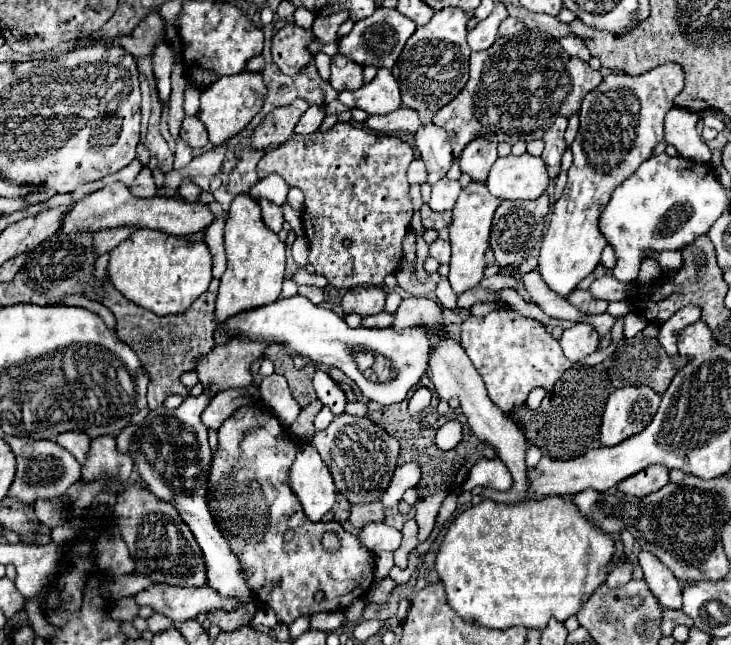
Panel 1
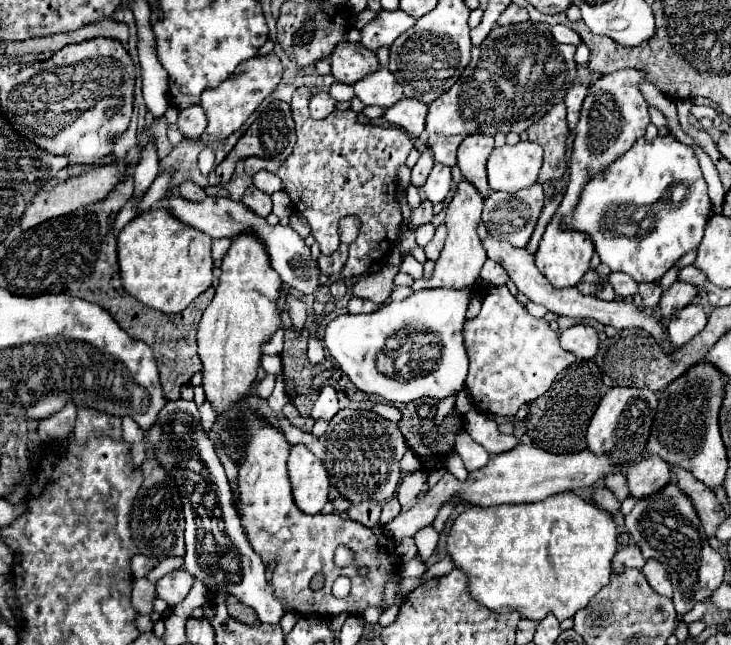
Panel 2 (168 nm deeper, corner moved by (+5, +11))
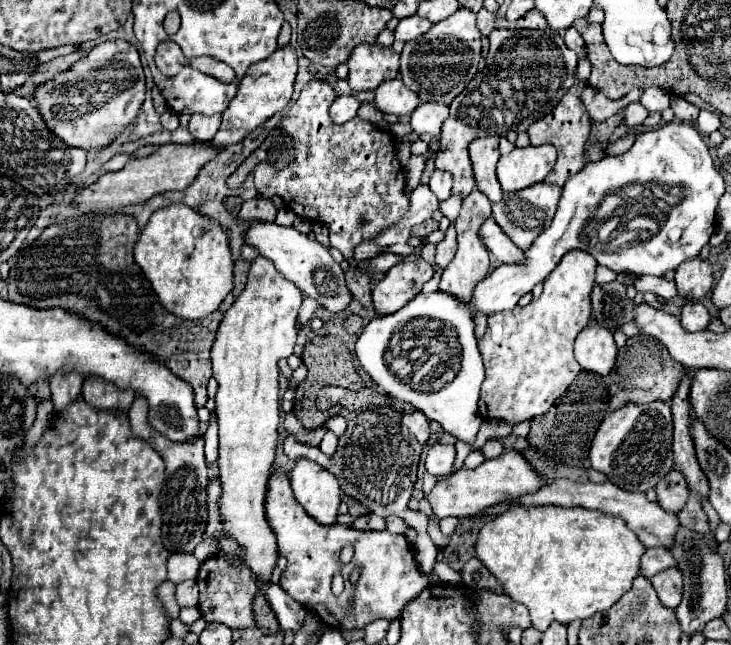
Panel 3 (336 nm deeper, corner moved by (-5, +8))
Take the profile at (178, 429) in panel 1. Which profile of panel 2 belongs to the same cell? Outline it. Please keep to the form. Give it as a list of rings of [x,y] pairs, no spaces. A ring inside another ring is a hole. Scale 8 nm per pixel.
[[[185,399],[169,401],[161,411],[157,425],[145,431],[145,439],[151,453],[165,465],[167,473],[175,481],[181,481],[183,513],[187,519],[185,569],[209,589],[225,589],[229,595],[239,597],[245,605],[253,607],[261,623],[279,623],[287,609],[277,601],[275,591],[265,577],[265,563],[253,551],[241,527],[227,475],[215,453],[215,443],[207,439],[207,433],[199,427],[197,405]]]

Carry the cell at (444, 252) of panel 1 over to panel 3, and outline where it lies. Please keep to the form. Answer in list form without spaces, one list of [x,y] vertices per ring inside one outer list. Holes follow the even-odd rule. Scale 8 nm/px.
[[[451,222],[445,240],[437,244],[437,256],[435,256],[437,268],[443,270],[443,268],[453,260],[455,252],[457,252],[457,240],[455,240],[455,226],[453,226],[453,222]]]

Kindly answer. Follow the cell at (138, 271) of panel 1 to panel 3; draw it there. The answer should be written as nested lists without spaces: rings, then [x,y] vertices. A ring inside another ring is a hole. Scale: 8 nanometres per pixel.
[[[185,204],[155,210],[141,230],[133,254],[163,308],[179,318],[209,316],[233,288],[233,258],[225,228]]]

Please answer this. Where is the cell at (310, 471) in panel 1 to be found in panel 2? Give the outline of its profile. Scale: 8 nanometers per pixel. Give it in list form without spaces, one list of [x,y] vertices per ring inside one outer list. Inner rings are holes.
[[[293,445],[287,471],[297,507],[307,515],[321,513],[329,491],[329,477],[321,461],[317,461],[317,457],[305,449],[305,445]]]

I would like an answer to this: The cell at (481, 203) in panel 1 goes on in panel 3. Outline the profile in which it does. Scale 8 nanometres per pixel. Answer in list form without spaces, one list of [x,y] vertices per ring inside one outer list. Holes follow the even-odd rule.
[[[477,188],[475,192],[471,192],[471,196],[467,196],[463,200],[461,206],[461,214],[455,220],[457,226],[457,242],[459,242],[459,250],[455,254],[455,258],[451,260],[451,264],[441,272],[441,280],[439,280],[439,290],[459,298],[459,300],[469,300],[473,288],[477,286],[479,280],[483,280],[489,272],[489,252],[485,248],[485,244],[481,242],[479,236],[479,228],[483,224],[483,220],[487,220],[491,216],[491,202],[487,200],[487,196],[483,196]]]

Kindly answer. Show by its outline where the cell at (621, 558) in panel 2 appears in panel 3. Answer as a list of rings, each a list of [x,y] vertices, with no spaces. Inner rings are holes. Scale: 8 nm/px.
[[[645,548],[645,554],[641,556],[639,564],[639,574],[651,578],[653,574],[667,570],[671,566],[675,566],[675,560],[667,548]]]

